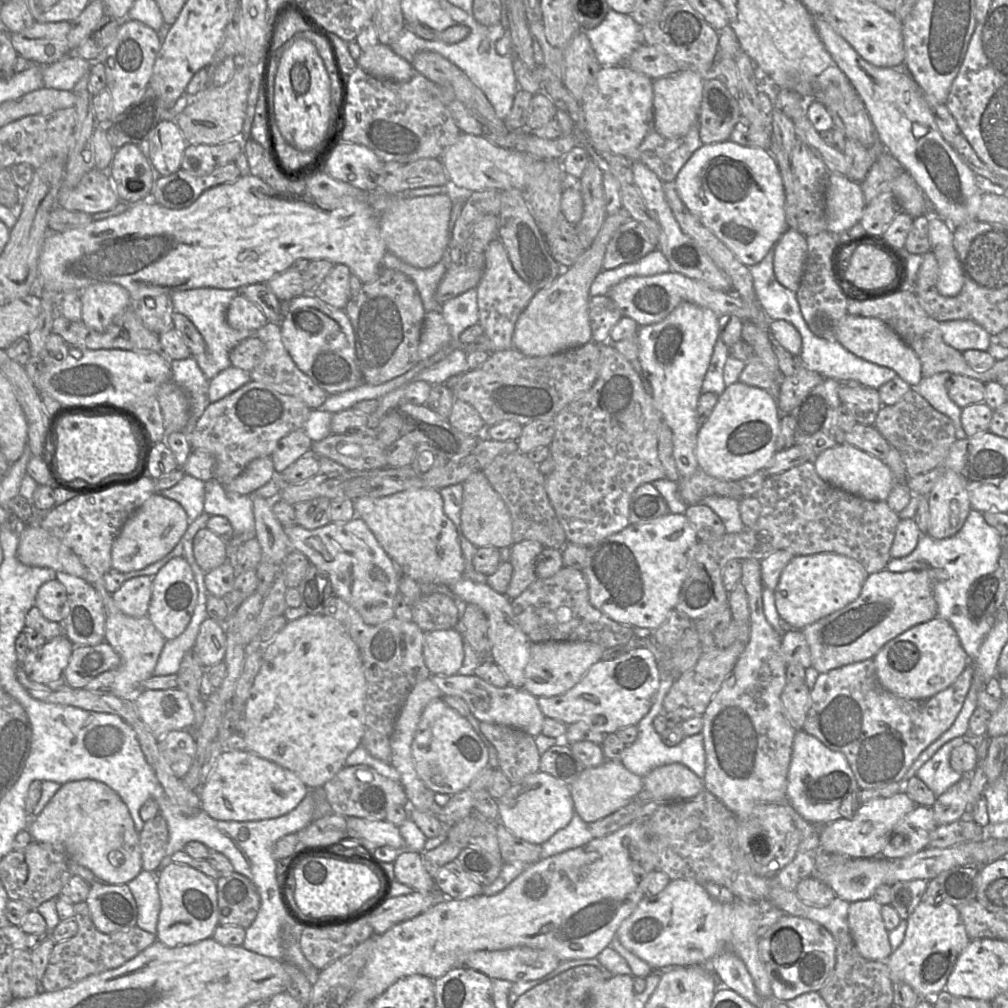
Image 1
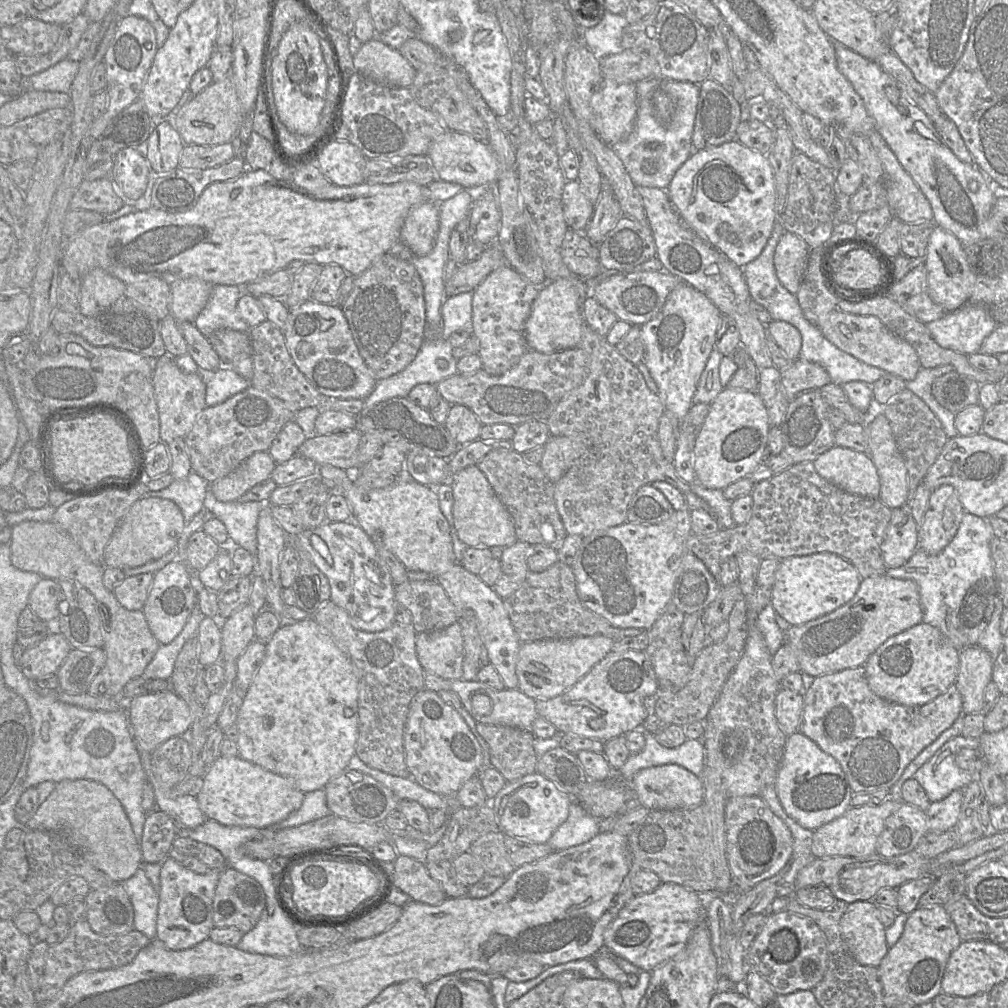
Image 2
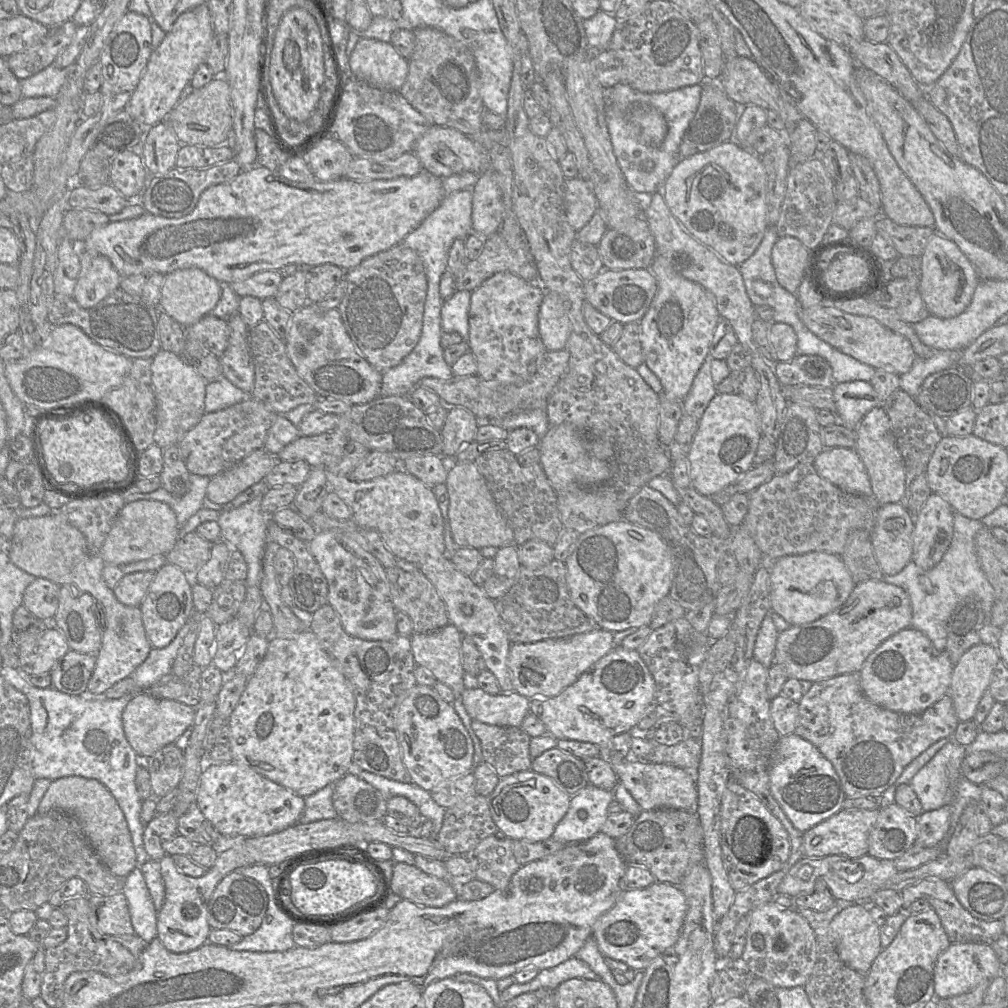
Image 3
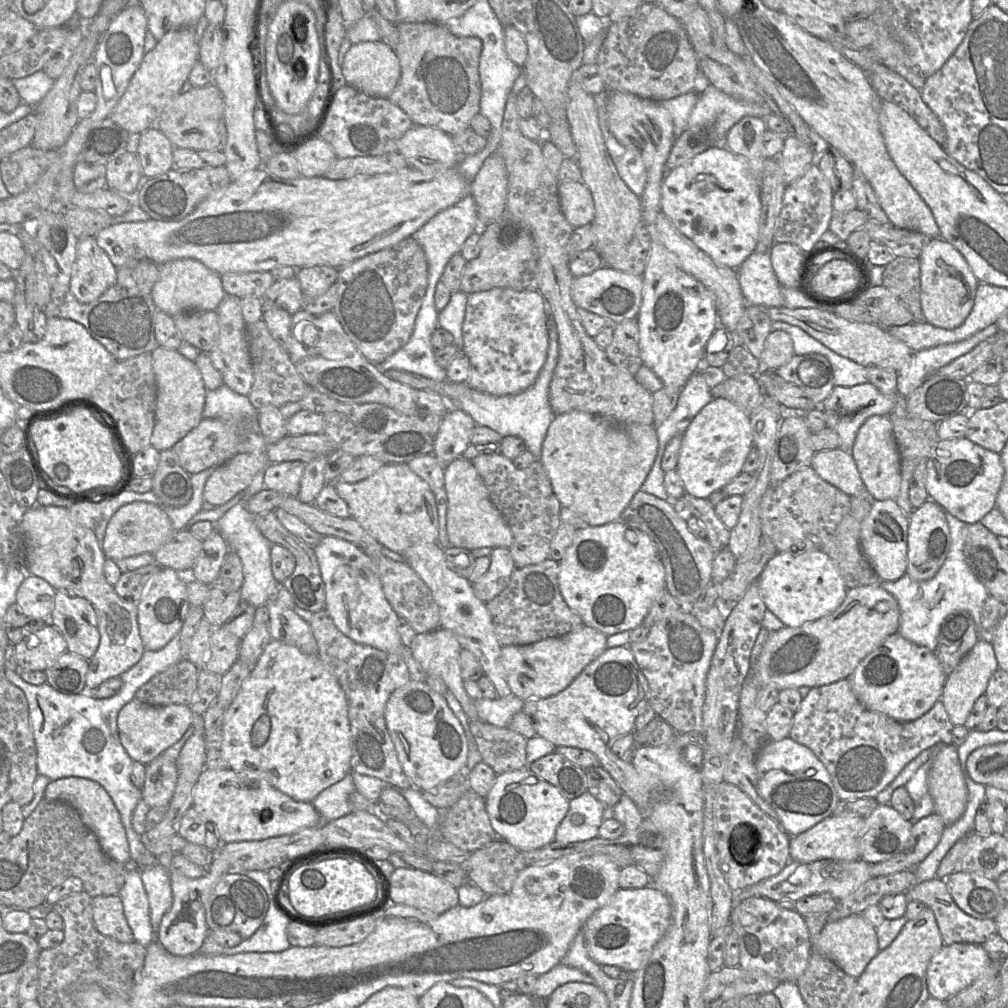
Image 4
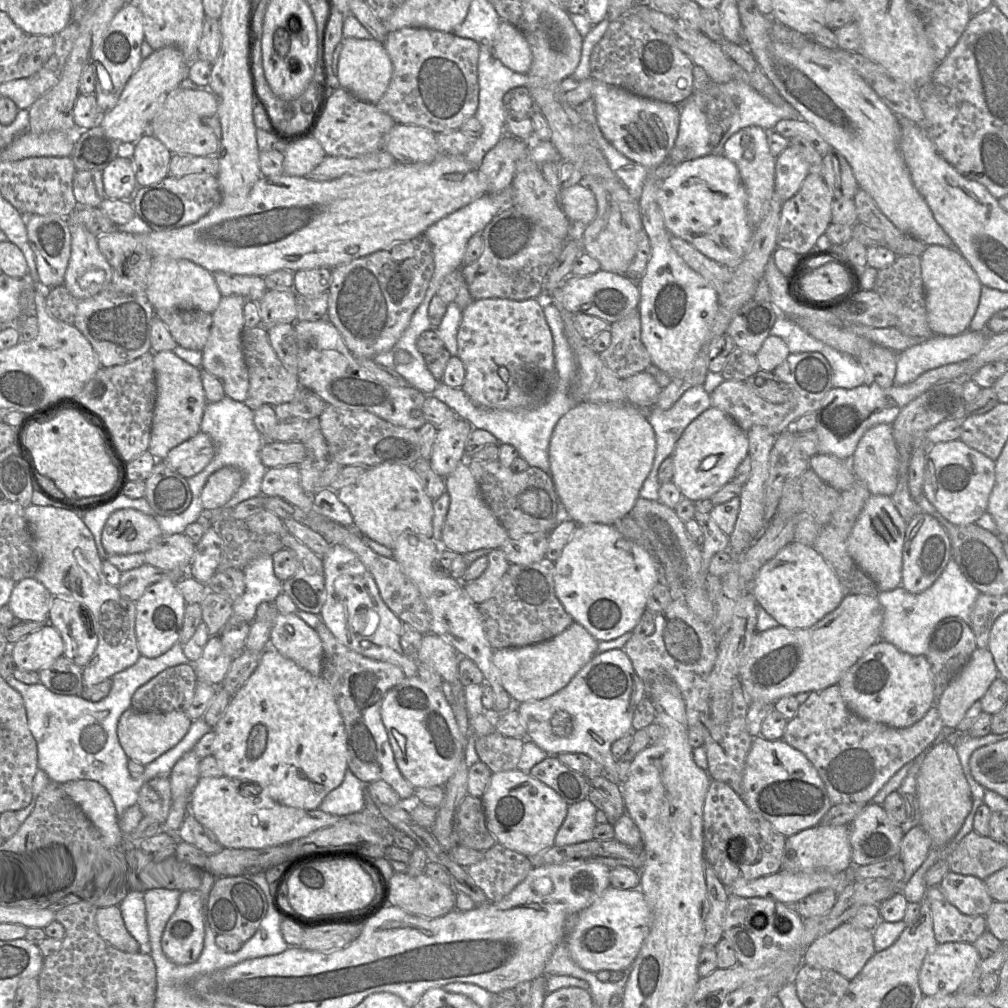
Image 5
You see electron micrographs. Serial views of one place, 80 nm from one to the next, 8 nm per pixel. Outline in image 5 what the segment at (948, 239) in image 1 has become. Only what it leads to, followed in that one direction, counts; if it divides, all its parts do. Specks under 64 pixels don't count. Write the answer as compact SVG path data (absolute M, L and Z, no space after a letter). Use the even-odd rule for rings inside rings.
M929 245L921 255L921 273L927 319L932 332L944 336L966 332L977 311L983 287L967 260L955 247Z

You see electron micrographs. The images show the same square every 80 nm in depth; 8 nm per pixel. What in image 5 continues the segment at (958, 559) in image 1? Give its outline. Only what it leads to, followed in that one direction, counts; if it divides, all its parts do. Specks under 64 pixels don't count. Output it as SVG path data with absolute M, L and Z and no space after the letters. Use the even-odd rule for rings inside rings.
M951 558L940 577L919 594L908 592L902 586L881 591L878 600L883 607L882 640L893 644L902 652L925 655L929 638L936 625L947 617L959 617L970 625L970 614L981 592L964 576L956 561Z

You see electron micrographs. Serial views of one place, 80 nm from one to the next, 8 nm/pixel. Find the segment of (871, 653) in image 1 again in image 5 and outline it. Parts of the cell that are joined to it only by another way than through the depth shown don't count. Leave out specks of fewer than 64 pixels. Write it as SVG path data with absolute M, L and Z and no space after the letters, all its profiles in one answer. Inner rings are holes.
M855 594L844 596L836 609L808 628L789 629L779 625L763 632L757 632L740 670L741 686L746 697L750 702L774 705L786 696L821 691L838 684L844 674L865 652L882 640L882 624L883 607L878 597Z

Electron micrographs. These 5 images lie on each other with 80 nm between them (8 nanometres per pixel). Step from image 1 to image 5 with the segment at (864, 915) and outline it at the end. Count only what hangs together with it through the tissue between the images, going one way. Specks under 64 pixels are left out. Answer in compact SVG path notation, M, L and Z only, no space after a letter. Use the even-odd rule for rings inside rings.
M847 922L809 945L804 951L803 964L833 970L851 981L875 953L873 930L857 928Z

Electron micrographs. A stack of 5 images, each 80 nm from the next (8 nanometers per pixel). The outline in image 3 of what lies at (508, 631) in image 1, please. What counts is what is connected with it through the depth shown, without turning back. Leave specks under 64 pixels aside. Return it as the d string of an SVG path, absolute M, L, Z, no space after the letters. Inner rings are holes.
M444 555L430 556L418 569L429 579L443 600L449 624L453 624L463 636L470 637L480 653L482 654L486 669L491 671L498 680L501 692L509 693L514 691L511 670L507 660L511 642L503 627L499 612L496 609L495 601L487 596L480 585L474 583L470 576L459 571L450 559ZM463 605L470 605L472 613L466 615L462 611Z

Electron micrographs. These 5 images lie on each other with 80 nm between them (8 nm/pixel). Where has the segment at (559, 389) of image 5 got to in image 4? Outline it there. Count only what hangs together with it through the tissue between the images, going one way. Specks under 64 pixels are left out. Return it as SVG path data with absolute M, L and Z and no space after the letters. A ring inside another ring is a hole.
M551 316L549 317L548 334L549 347L546 362L536 381L528 389L507 396L493 396L475 389L469 389L459 397L455 407L471 416L478 426L486 426L503 437L520 437L525 443L526 450L531 452L538 460L542 453L542 445L548 428L555 417L549 403L549 390L558 362L559 343L557 329L551 320Z

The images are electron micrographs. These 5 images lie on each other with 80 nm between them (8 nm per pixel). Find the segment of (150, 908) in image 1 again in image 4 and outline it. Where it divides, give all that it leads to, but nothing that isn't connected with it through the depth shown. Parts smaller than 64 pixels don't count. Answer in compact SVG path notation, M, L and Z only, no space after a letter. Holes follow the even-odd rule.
M130 867L119 896L123 903L124 915L131 928L134 939L145 948L154 940L154 932L150 919L150 907L140 869Z

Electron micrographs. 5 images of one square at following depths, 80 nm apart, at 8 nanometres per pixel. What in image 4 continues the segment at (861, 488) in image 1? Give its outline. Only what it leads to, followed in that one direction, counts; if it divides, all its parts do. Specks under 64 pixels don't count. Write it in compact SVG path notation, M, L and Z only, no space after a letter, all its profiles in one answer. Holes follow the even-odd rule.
M840 448L817 452L811 466L819 477L849 496L867 489L850 452Z

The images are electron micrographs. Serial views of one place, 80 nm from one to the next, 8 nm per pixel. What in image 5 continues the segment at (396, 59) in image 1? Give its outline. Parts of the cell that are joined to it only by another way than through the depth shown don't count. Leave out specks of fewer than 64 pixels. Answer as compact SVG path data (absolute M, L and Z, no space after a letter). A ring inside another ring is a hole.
M344 38L338 62L339 86L359 100L376 104L386 92L393 73L391 59L384 43L377 40Z

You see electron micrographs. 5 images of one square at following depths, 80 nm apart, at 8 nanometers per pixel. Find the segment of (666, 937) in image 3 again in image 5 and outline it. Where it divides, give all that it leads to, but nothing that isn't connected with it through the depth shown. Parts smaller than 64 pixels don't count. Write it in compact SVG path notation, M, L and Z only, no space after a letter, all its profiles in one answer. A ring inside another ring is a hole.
M608 887L588 908L578 914L571 934L565 937L571 958L583 969L623 971L632 966L651 927L650 907L640 889Z

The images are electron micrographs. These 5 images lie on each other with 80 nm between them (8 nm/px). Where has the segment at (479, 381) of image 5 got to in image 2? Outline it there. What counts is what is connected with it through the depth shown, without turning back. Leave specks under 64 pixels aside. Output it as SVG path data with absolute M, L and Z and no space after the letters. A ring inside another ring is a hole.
M505 264L491 272L473 291L472 298L472 335L480 342L478 355L482 368L490 375L498 376L514 367L521 356L529 351L525 338L525 322L530 315L533 301L540 287L528 283L511 266Z

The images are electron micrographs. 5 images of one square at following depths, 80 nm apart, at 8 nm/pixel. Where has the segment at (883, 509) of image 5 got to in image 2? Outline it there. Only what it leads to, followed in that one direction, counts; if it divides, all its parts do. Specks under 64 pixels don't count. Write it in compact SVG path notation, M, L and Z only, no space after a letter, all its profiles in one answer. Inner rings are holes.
M902 507L892 509L891 520L880 546L888 568L903 566L915 553L919 545L918 528L911 513L906 513Z

